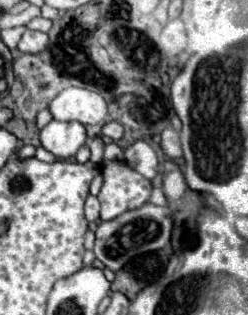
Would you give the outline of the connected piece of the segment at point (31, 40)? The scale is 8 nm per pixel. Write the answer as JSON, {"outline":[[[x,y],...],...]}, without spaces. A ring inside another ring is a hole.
{"outline":[[[27,30],[19,42],[19,50],[21,52],[27,52],[27,54],[37,54],[37,52],[43,52],[47,48],[47,34],[43,32],[35,32],[35,30]]]}

